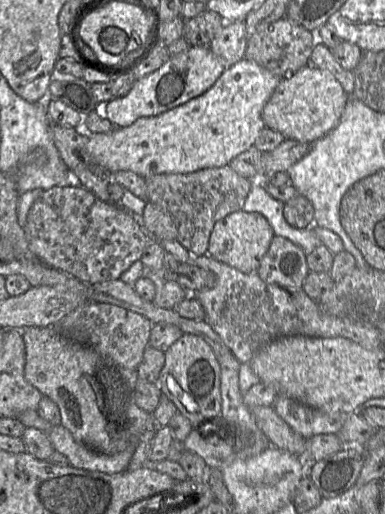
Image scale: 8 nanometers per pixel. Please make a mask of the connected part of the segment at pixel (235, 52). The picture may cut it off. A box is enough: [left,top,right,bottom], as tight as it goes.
[209,21,248,67]

